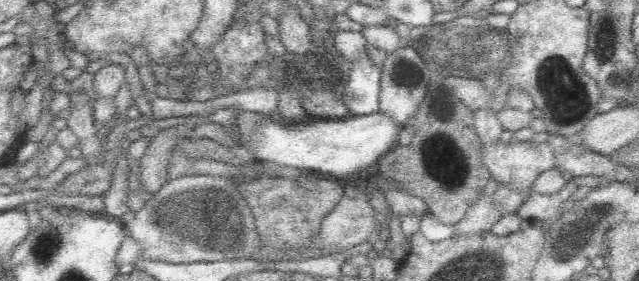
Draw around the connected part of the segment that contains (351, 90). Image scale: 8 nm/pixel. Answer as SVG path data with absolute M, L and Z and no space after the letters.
M367 52L362 59L350 62L350 71L346 77L345 87L343 89L343 100L348 111L353 116L365 116L378 110L380 102L378 101L380 91L381 69L369 58L370 52Z

